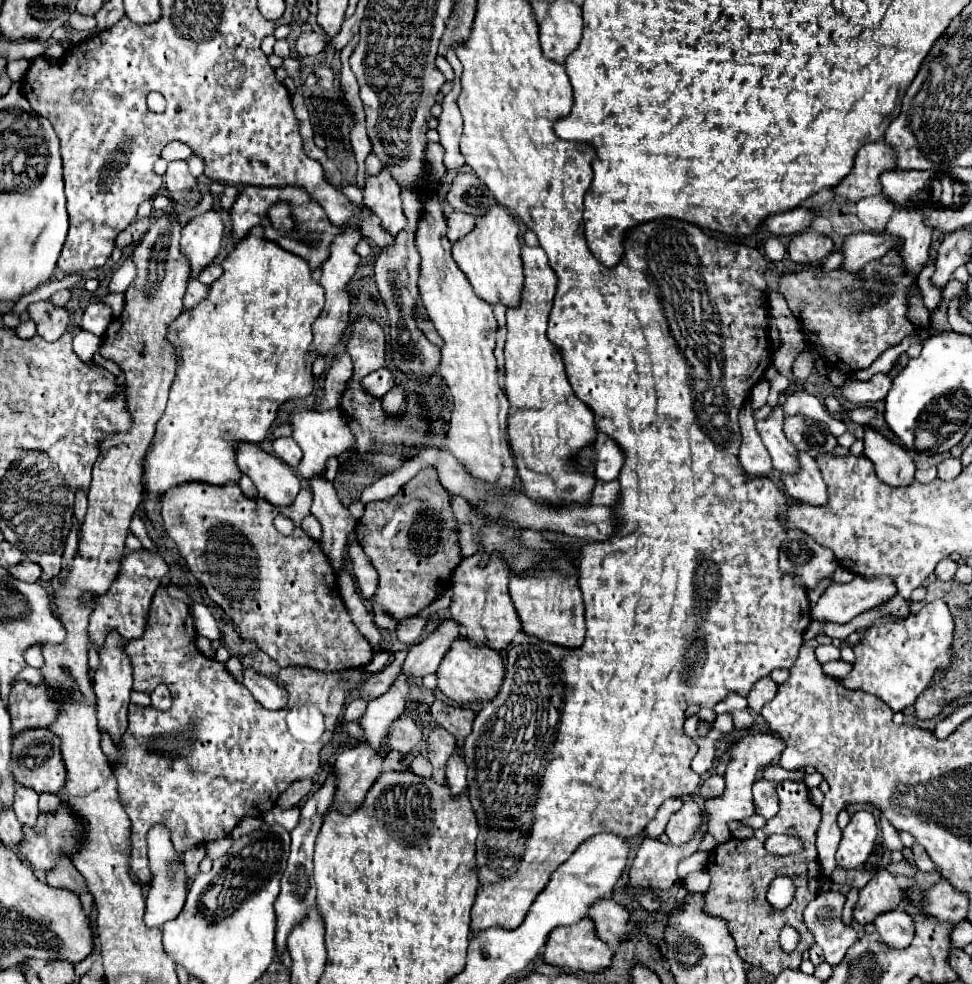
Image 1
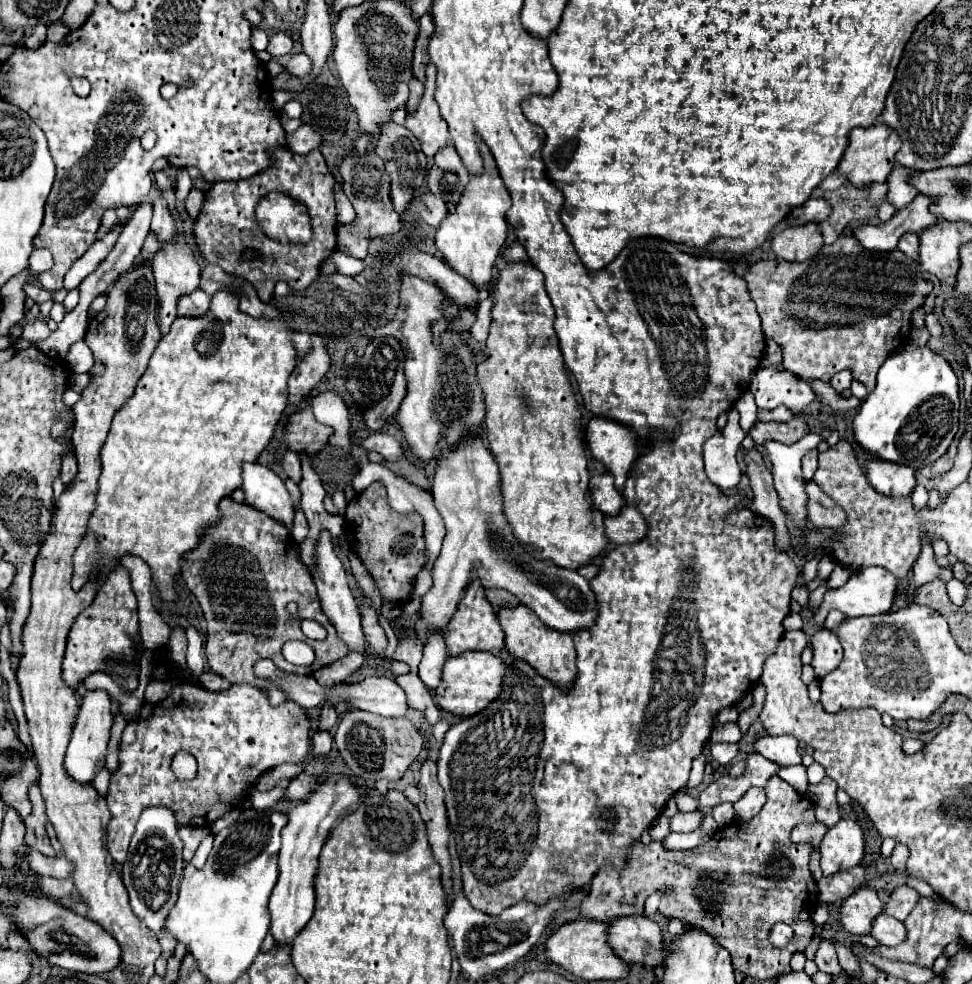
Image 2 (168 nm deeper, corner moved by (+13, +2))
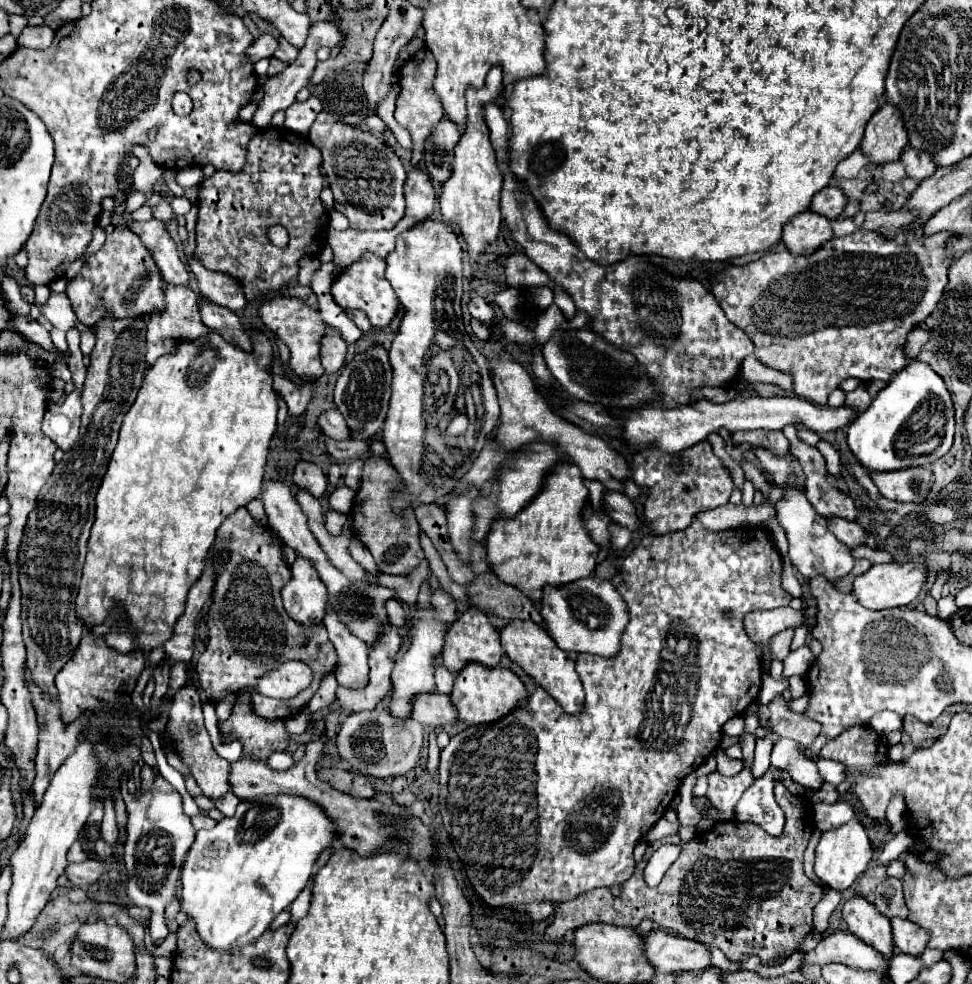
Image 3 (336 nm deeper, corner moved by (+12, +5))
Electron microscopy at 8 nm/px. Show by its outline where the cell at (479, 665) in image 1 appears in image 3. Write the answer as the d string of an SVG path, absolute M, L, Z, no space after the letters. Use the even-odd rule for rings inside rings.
M469 663L457 677L455 687L451 693L451 701L459 711L459 719L467 725L481 725L481 723L495 723L509 715L509 711L517 711L527 703L527 691L521 679L507 667L493 667L487 669L477 663Z

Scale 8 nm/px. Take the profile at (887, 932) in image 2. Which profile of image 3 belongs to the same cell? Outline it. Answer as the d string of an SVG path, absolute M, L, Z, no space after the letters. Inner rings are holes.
M891 919L893 925L893 941L901 953L919 957L929 941L929 933L917 927L913 921L907 919Z

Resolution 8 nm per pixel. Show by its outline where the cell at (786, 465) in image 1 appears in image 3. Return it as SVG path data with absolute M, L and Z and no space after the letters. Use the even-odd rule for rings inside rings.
M797 487L785 489L785 499L777 501L777 519L781 521L789 539L789 559L805 579L823 575L833 587L837 587L837 581L853 571L855 559L851 557L851 549L839 543L835 535L827 529L825 519L819 517L813 511L813 505L807 501L805 491Z

